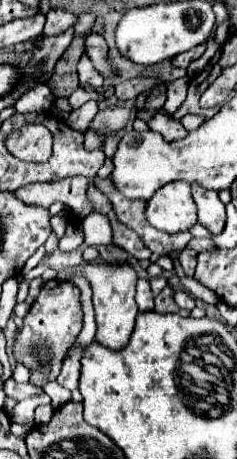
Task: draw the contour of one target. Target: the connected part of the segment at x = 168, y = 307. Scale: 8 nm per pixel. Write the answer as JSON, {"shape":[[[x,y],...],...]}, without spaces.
{"shape":[[[165,287],[161,291],[161,295],[155,297],[155,311],[159,311],[159,313],[177,313],[181,317],[189,317],[189,311],[187,309],[181,309],[173,301],[173,289],[171,287]]]}

